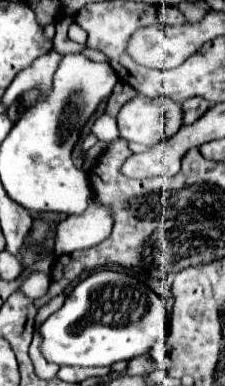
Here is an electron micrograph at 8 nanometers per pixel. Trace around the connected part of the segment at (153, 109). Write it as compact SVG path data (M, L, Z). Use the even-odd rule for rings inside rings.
M135 96L117 114L117 124L121 138L155 146L177 134L177 130L183 126L183 110L181 104L173 102L171 98L147 100Z

